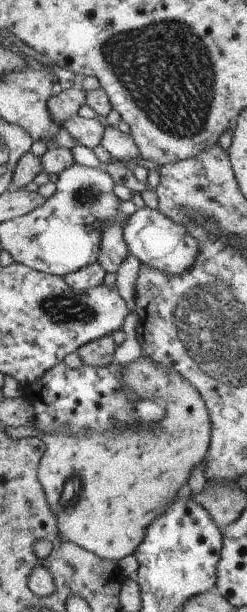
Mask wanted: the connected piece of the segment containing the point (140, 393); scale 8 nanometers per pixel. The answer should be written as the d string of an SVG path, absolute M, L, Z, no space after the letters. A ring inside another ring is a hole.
M140 355L139 358L121 365L121 390L133 400L155 400L155 404L163 408L165 414L157 424L129 426L119 432L93 434L89 430L81 430L77 434L71 434L67 428L43 432L41 442L45 450L37 469L37 480L41 484L49 510L55 514L57 534L61 541L73 542L99 558L115 561L134 554L144 539L145 528L149 528L155 516L159 516L169 504L173 504L178 495L186 489L191 470L198 466L205 456L211 432L207 408L199 392L173 368L165 368L153 362L151 358Z

